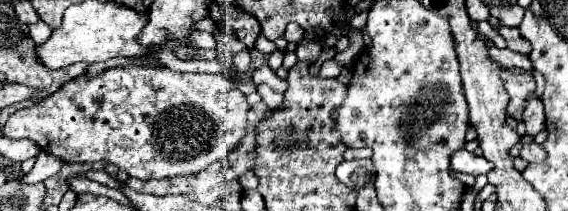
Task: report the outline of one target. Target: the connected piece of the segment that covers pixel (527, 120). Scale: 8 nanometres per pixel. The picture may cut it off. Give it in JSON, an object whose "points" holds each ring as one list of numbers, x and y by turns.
{"points":[[534,95,532,101,528,103,526,111,524,111,524,125,528,135,538,135,544,129,544,105,542,101]]}

